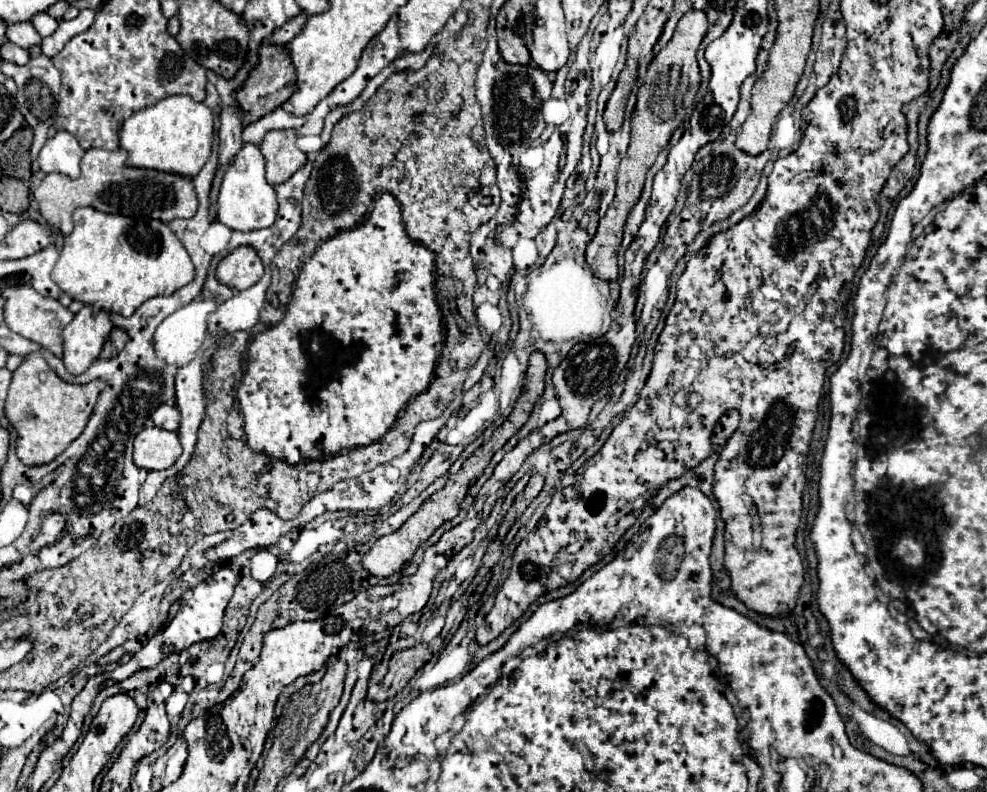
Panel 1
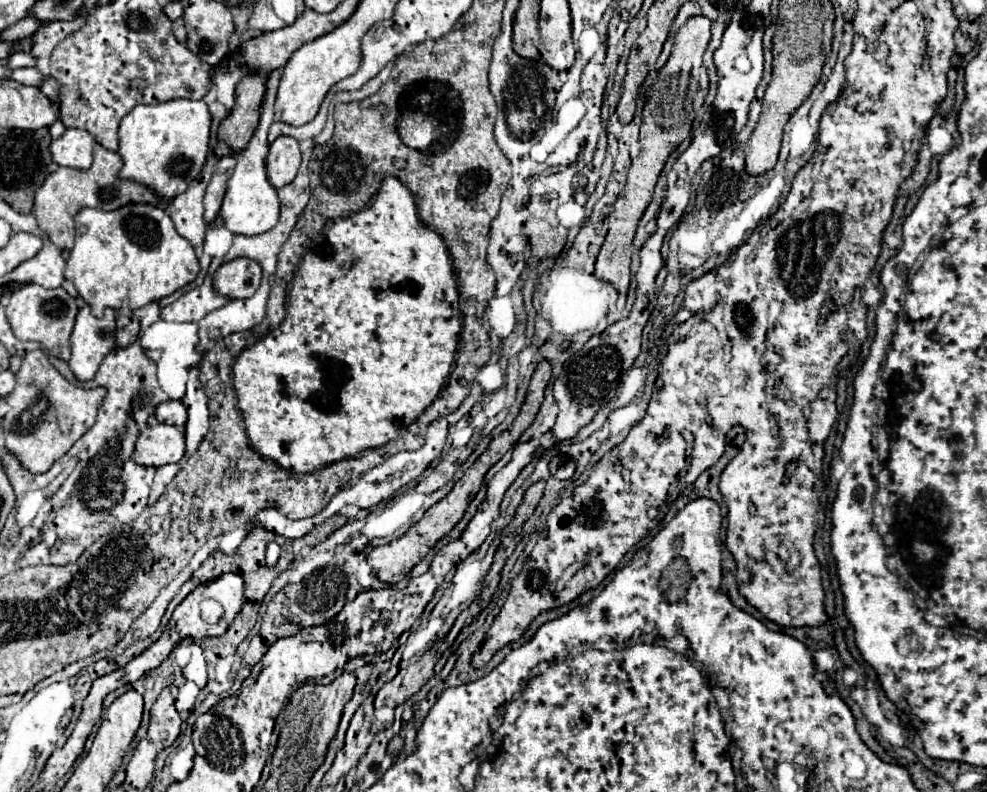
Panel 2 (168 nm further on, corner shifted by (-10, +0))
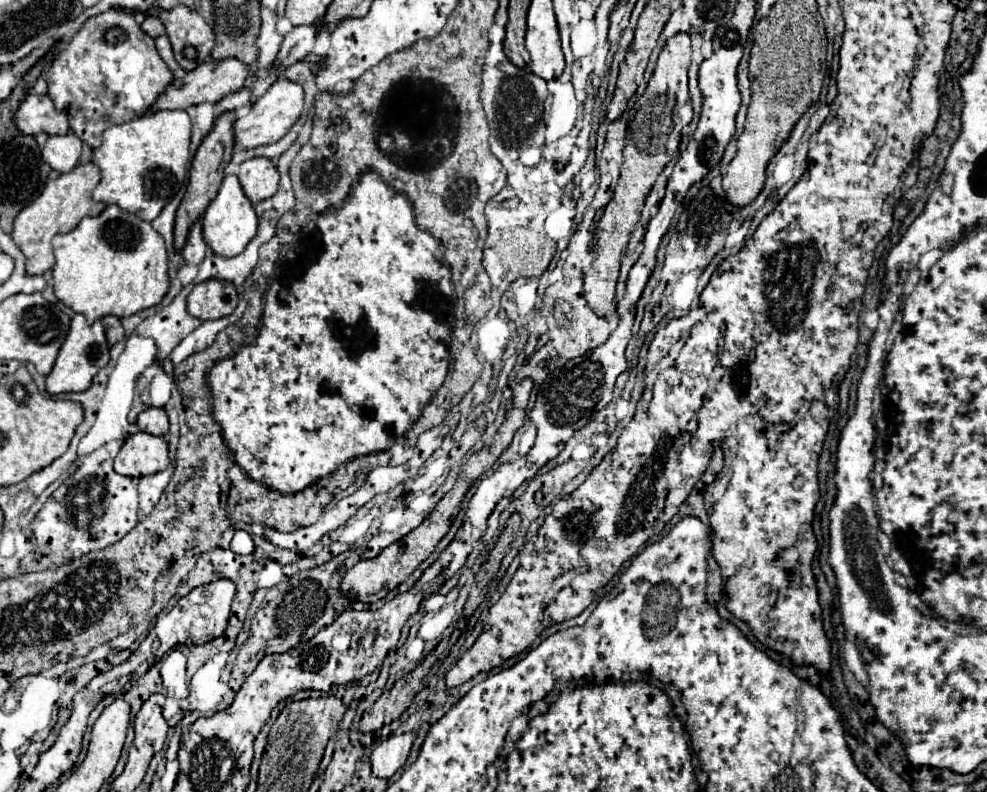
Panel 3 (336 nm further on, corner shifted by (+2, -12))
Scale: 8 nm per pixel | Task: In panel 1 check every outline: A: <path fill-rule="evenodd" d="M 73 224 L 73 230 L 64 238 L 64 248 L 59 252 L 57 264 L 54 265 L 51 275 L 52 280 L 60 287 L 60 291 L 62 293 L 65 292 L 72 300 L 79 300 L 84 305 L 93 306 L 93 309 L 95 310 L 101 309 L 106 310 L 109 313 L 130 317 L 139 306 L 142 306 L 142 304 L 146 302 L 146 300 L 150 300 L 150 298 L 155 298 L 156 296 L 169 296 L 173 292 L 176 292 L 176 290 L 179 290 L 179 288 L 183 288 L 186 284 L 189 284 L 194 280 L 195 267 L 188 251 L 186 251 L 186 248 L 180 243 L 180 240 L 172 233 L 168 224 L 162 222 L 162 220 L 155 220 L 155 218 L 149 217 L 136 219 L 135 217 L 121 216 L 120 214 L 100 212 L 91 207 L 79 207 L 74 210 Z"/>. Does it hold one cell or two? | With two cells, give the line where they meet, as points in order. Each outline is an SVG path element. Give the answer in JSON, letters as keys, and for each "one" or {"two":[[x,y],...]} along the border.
{"A":"one"}

